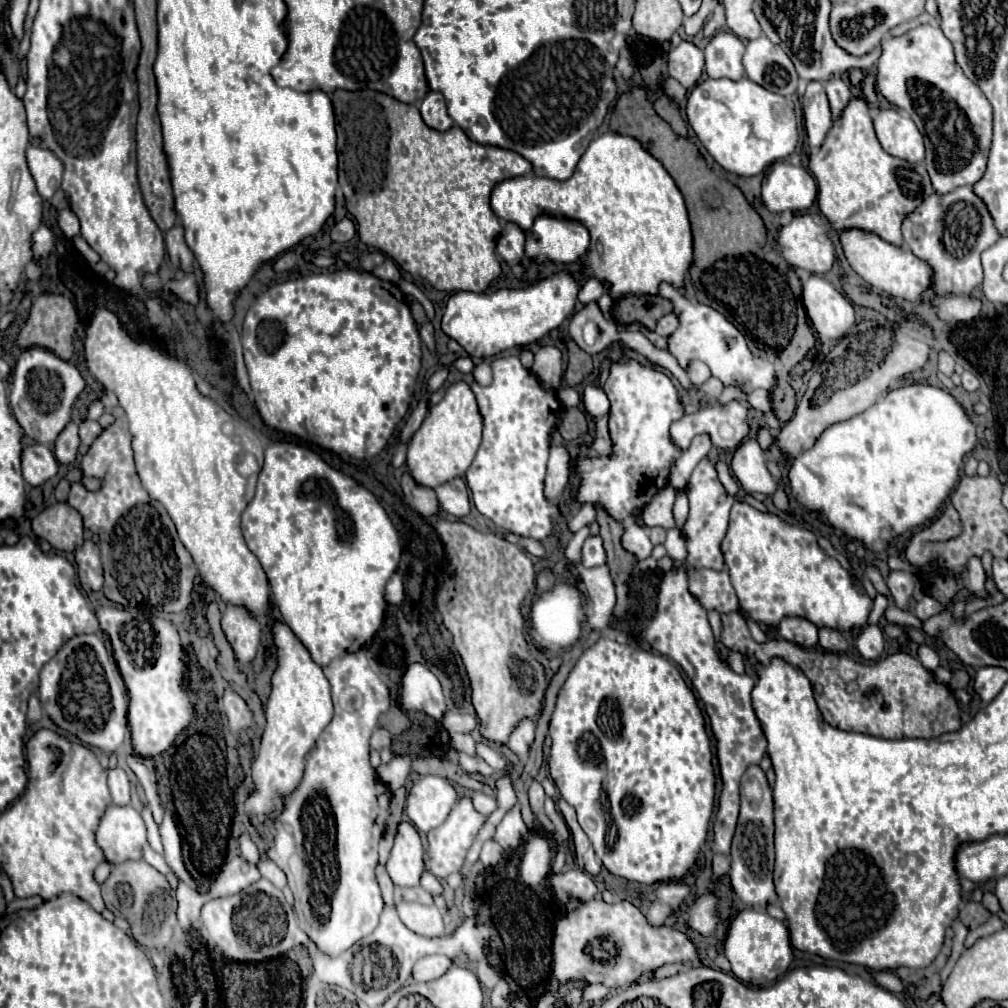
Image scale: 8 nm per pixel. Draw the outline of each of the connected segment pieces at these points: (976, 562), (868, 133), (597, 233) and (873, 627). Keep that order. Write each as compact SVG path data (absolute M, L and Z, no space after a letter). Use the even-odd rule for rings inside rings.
M973 556L969 558L967 562L967 572L965 572L965 584L969 586L969 592L981 596L981 598L987 598L985 590L983 590L983 582L985 582L985 570L983 570L983 564L981 564L981 558Z
M851 98L841 118L819 152L811 152L809 170L817 180L817 204L831 228L845 232L851 228L877 234L893 246L903 246L903 220L933 194L923 162L907 162L889 156L877 142L869 108L863 100Z
M605 132L593 138L579 160L577 170L567 180L527 174L499 182L491 192L491 208L501 220L515 220L525 232L531 228L531 220L535 220L539 212L551 212L553 216L567 216L583 222L591 234L591 252L587 252L581 262L585 264L587 274L611 280L613 300L623 294L657 294L659 282L669 282L675 288L681 288L685 272L693 260L691 228L679 188L663 164L653 158L637 138L627 134Z
M865 624L861 626L857 638L855 638L857 650L861 652L863 658L877 658L883 652L885 640L883 640L883 630L877 624Z

